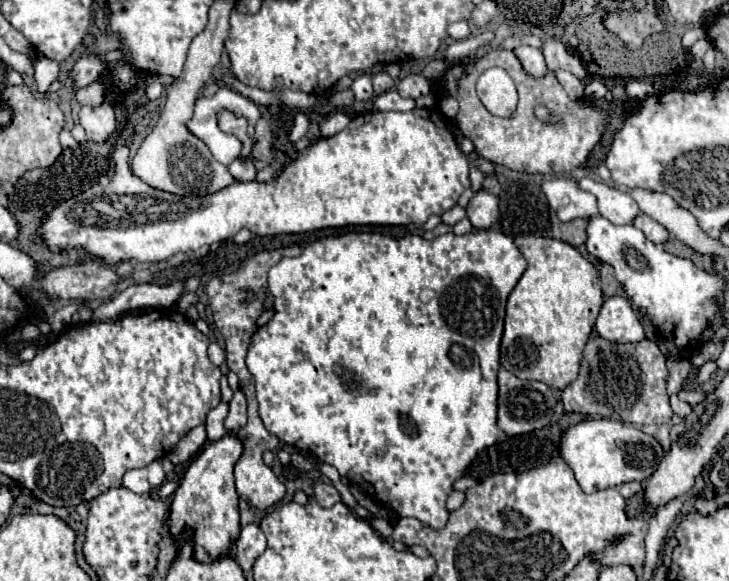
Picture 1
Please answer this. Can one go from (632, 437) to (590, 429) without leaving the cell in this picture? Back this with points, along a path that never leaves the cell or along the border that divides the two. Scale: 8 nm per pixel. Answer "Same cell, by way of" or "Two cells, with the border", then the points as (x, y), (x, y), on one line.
Same cell, by way of (593, 428)

